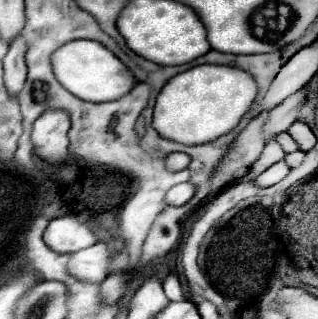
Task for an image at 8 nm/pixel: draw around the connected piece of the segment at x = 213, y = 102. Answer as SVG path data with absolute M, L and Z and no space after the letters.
M197 65L175 75L161 89L153 109L153 127L161 137L177 143L209 143L237 127L255 97L257 83L247 71L229 65Z

